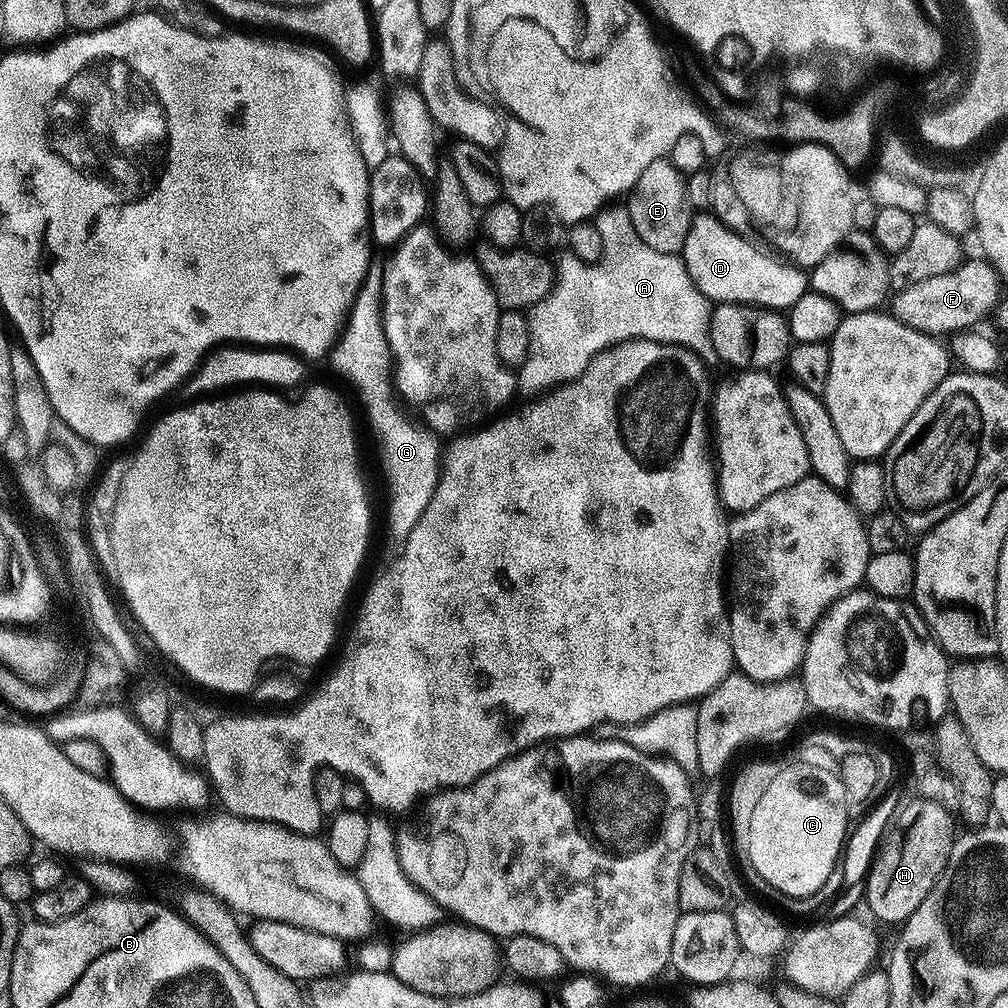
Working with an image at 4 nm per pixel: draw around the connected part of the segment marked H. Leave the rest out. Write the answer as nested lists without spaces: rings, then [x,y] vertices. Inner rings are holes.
[[[915,798],[916,800],[905,799],[899,805],[896,812],[889,818],[888,825],[884,830],[884,836],[877,846],[876,856],[872,860],[872,866],[866,877],[868,884],[868,908],[884,924],[903,925],[905,920],[922,906],[922,898],[930,894],[934,882],[942,874],[942,870],[948,865],[954,831],[952,832],[953,813],[944,809],[938,801],[927,798]]]

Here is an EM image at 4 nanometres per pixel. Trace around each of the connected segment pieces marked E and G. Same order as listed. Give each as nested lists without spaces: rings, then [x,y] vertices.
[[[667,158],[655,160],[642,170],[638,182],[626,196],[630,222],[634,222],[638,238],[642,238],[646,246],[662,250],[662,254],[680,254],[684,250],[686,234],[694,215],[693,209],[688,206],[684,182],[685,177]]]
[[[369,263],[363,286],[352,303],[337,342],[329,351],[333,368],[356,388],[368,424],[377,439],[380,466],[388,486],[386,528],[394,552],[399,551],[410,530],[430,504],[442,473],[442,446],[436,434],[421,425],[414,426],[394,404],[396,396],[391,379],[391,352],[381,322],[380,294],[384,281],[383,265]]]

